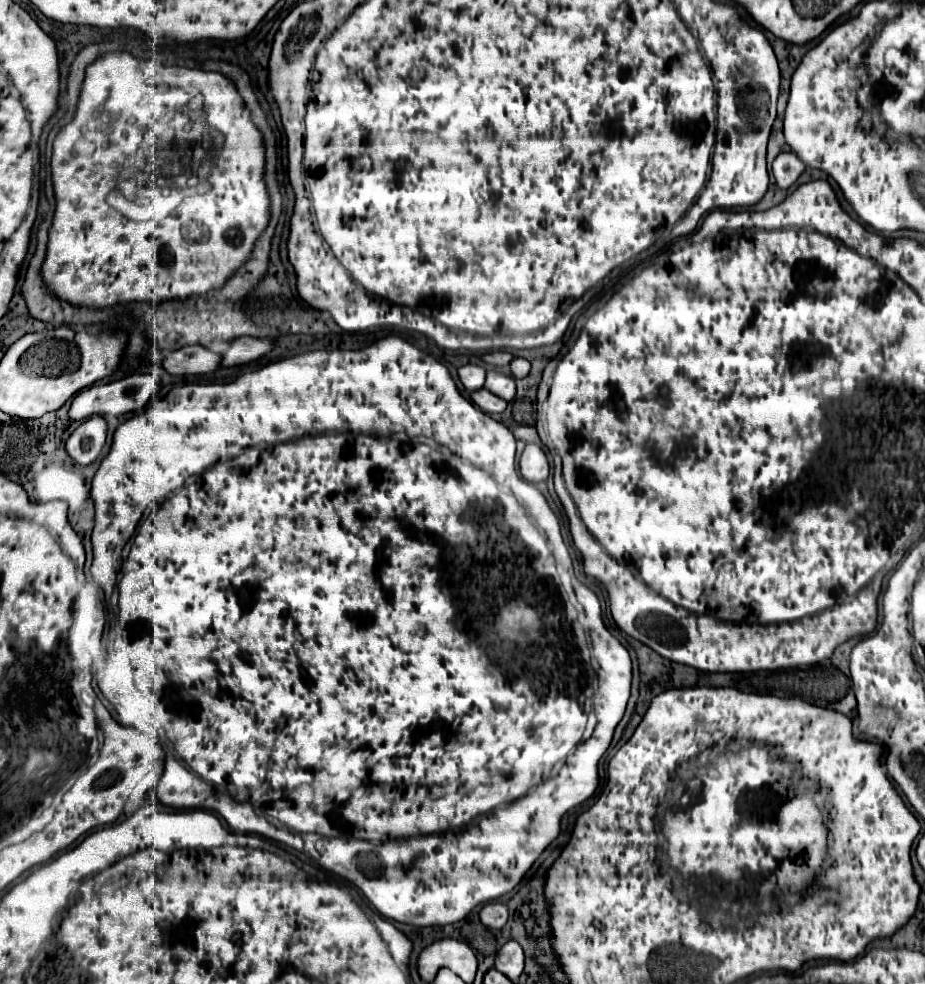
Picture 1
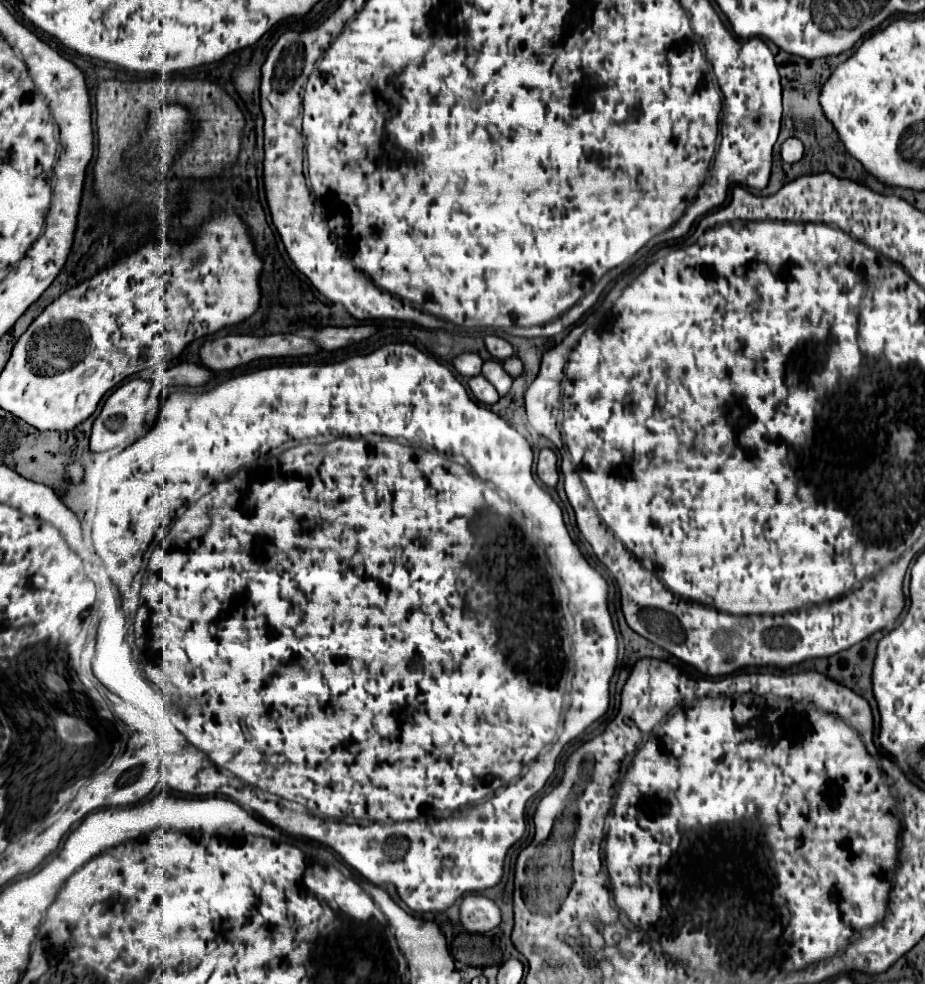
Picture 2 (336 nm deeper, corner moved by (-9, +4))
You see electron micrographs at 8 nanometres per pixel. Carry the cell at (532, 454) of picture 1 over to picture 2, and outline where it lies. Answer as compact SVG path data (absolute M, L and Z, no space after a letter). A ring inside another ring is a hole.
M542 448L536 464L536 474L538 478L548 486L554 488L558 484L558 464L556 464L556 454L550 448Z

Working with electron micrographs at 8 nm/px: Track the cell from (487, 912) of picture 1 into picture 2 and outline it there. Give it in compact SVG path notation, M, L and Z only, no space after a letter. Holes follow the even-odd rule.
M468 894L460 904L460 924L468 932L490 932L500 924L500 910L490 898L482 894Z

